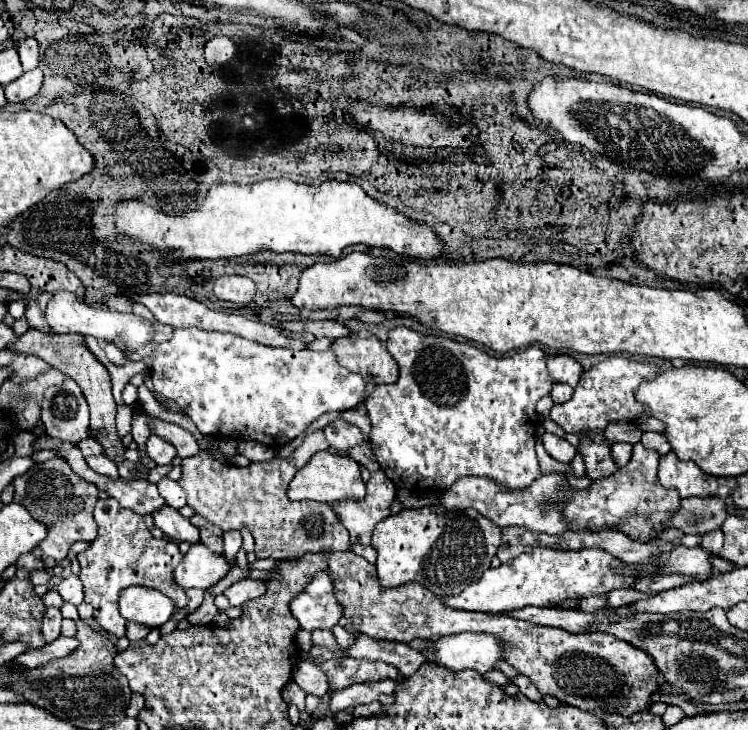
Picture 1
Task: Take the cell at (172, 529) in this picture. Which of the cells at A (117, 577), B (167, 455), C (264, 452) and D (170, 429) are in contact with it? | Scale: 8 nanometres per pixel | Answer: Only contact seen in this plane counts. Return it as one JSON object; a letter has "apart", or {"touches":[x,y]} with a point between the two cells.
{"A":{"touches":[171,540]},"B":"apart","C":"apart","D":"apart"}

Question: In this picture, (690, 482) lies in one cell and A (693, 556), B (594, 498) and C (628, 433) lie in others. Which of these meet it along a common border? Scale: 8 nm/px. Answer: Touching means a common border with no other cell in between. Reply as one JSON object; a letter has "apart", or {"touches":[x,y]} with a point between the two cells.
{"A":"apart","B":{"touches":[661,483]},"C":"apart"}

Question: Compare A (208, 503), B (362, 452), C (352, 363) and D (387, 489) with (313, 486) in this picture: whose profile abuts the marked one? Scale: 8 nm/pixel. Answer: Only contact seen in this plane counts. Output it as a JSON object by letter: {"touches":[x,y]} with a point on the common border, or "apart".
{"A":{"touches":[293,478]},"B":{"touches":[352,458]},"C":"apart","D":{"touches":[352,497]}}

